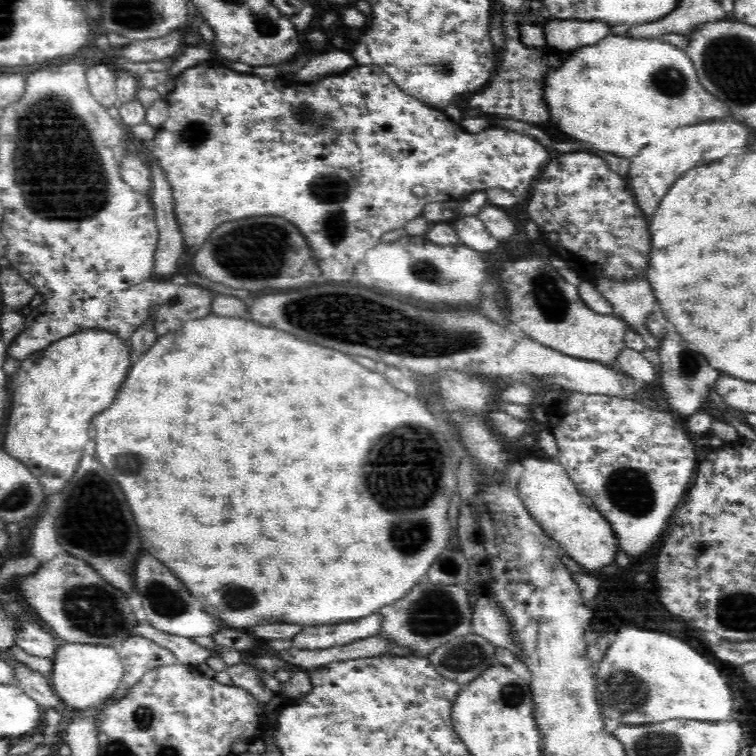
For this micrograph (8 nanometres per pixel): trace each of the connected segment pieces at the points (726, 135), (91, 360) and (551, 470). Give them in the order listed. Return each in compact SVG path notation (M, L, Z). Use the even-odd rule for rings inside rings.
M714 120L714 122L702 122L698 126L686 126L676 128L672 132L672 140L664 148L650 146L644 148L638 156L630 162L630 174L628 174L628 185L631 192L637 199L638 208L650 220L654 216L654 208L658 208L662 196L668 192L670 184L678 180L684 172L688 172L694 166L714 162L718 158L724 158L732 150L740 152L738 148L744 148L748 144L748 128L736 120ZM650 152L650 154L648 154Z
M83 329L30 354L22 360L20 370L10 378L10 388L14 394L4 434L4 452L26 464L40 481L45 500L38 514L45 515L48 498L61 492L78 470L80 458L84 456L84 446L92 440L88 436L90 420L94 414L106 410L116 398L122 382L126 380L128 366L133 366L131 358L132 345L124 337L118 337L108 329Z
M526 458L522 460L520 468L524 472L515 480L518 496L522 499L523 507L538 518L551 540L556 540L568 552L568 556L572 556L584 568L598 570L612 564L616 560L618 544L614 544L610 524L602 520L602 514L594 508L594 504L590 504L590 498L582 496L557 459Z

